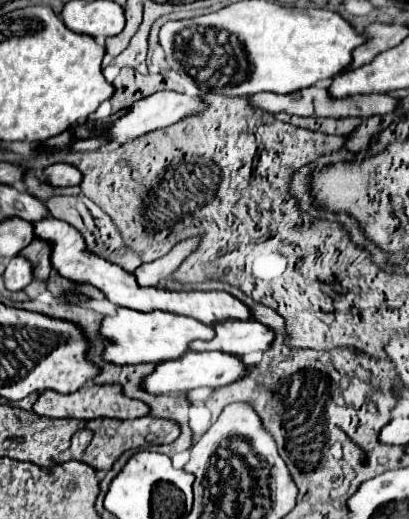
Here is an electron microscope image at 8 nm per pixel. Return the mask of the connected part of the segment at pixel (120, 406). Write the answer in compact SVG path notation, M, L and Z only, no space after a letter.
M91 385L91 387L81 387L81 389L77 389L75 393L69 393L69 395L47 389L37 397L33 411L39 417L51 417L51 419L63 419L63 417L73 417L73 419L95 419L95 417L137 419L137 417L149 415L151 407L143 401L127 397L123 393L121 385Z

